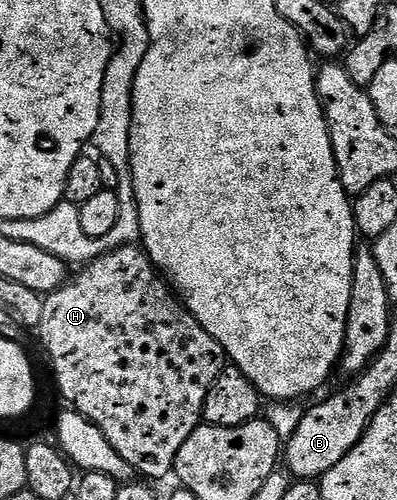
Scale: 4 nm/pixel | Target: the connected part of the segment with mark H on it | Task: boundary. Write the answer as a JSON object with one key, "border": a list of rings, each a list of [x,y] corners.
{"border":[[[143,246],[119,247],[108,251],[105,255],[93,259],[81,271],[84,272],[77,279],[75,276],[63,287],[59,287],[57,291],[53,291],[51,295],[47,296],[42,309],[42,321],[38,334],[40,334],[41,341],[44,342],[45,349],[48,350],[48,359],[52,362],[53,373],[56,374],[56,387],[60,390],[61,397],[68,402],[65,404],[71,405],[78,414],[84,415],[96,425],[106,440],[110,441],[115,452],[133,466],[137,476],[143,477],[145,480],[164,479],[167,475],[173,474],[178,449],[182,449],[182,445],[186,445],[186,437],[190,437],[190,433],[194,433],[194,429],[201,426],[206,393],[210,393],[210,385],[214,385],[214,381],[223,373],[226,366],[224,350],[222,345],[218,345],[218,341],[214,341],[214,337],[210,337],[210,333],[206,333],[206,329],[202,329],[202,325],[198,325],[196,318],[188,312],[188,308],[177,298],[171,286],[153,267]]]}

